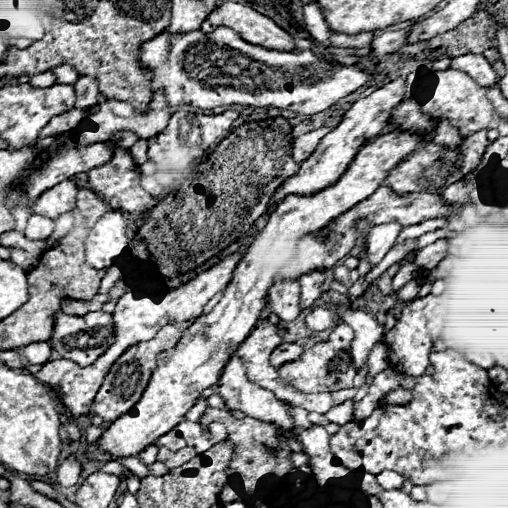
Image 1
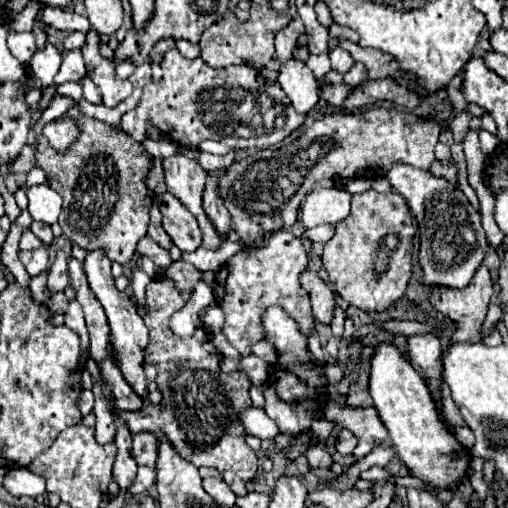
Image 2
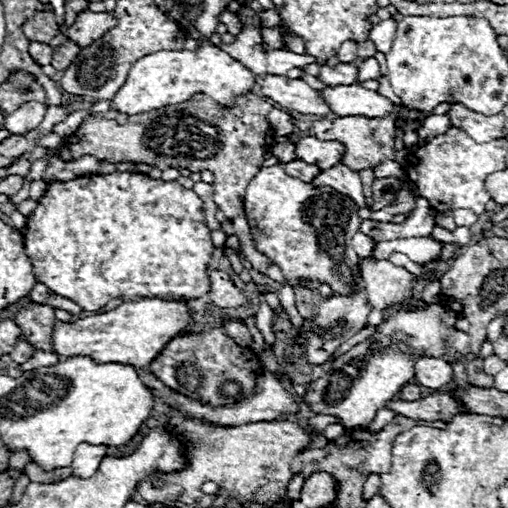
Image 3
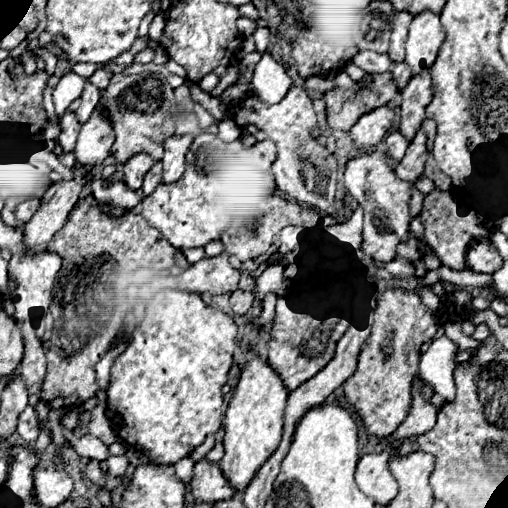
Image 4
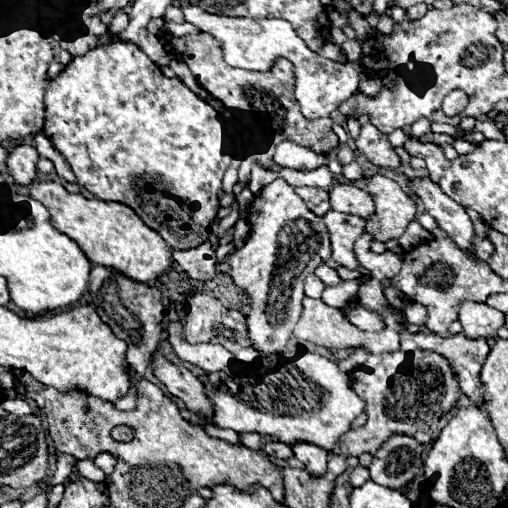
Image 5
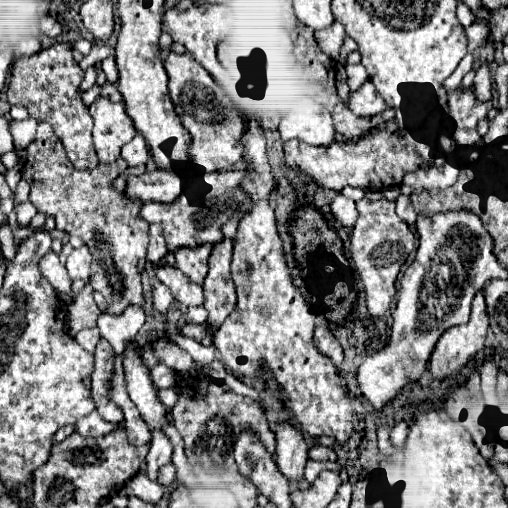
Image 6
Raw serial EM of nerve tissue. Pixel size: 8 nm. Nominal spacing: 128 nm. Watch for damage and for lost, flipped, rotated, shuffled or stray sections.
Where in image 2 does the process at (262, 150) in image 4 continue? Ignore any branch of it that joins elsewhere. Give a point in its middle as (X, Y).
(214, 204)

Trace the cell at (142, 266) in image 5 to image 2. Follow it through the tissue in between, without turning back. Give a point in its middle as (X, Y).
(425, 445)

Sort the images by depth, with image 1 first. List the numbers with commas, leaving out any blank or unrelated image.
1, 6, 2, 4, 3, 5

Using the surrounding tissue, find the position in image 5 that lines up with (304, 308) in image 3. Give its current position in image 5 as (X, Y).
(230, 305)

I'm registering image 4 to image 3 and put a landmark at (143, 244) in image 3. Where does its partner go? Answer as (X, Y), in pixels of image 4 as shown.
(177, 352)

